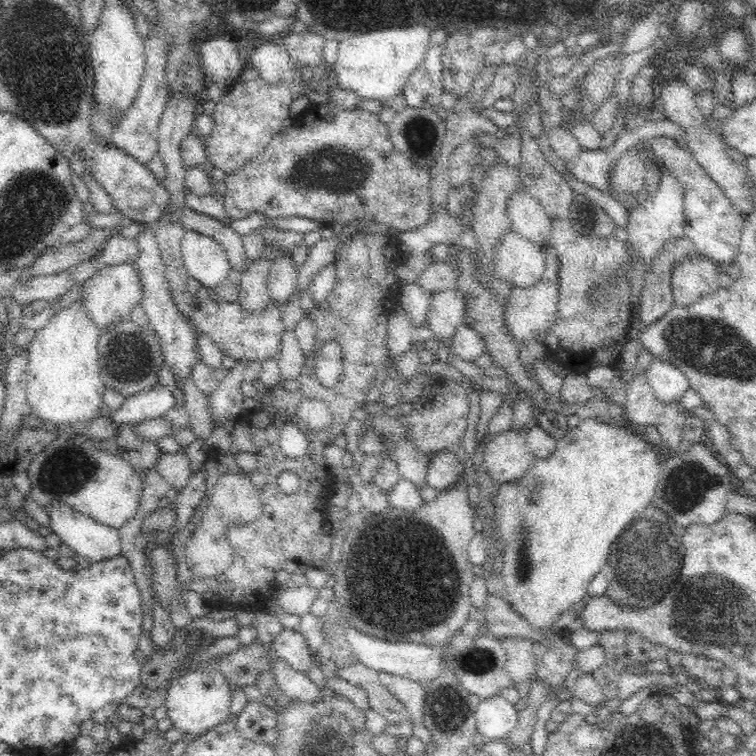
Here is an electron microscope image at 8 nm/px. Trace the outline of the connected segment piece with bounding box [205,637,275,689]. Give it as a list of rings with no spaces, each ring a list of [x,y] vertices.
[[[256,637],[256,639],[249,645],[240,645],[237,648],[237,651],[234,651],[232,656],[228,657],[225,661],[210,663],[205,667],[215,668],[216,670],[219,670],[222,674],[224,674],[224,676],[227,676],[231,687],[234,689],[236,689],[237,686],[245,687],[250,684],[254,684],[256,676],[258,676],[258,672],[265,671],[269,668],[269,650],[274,649],[275,651],[275,644],[273,644],[273,640],[274,638],[272,638],[272,642],[268,642],[268,644],[263,644],[263,642],[261,642],[261,640]]]

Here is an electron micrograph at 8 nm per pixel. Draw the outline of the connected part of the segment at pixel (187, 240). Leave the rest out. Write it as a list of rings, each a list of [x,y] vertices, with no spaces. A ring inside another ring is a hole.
[[[187,230],[182,238],[181,250],[189,277],[205,288],[220,287],[232,270],[222,244],[199,232]]]

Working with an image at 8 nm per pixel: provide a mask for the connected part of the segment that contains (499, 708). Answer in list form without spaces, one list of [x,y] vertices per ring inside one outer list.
[[[498,695],[479,701],[476,711],[477,732],[486,741],[502,740],[518,726],[519,714],[514,706]]]

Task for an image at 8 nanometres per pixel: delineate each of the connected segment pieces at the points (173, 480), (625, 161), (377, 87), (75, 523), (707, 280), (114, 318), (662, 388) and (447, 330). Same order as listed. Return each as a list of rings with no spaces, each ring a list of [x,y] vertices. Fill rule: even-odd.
[[[184,452],[162,453],[156,472],[166,480],[166,484],[173,488],[178,495],[185,489],[194,474]]]
[[[635,147],[628,149],[611,170],[611,190],[637,192],[644,185],[644,162],[636,153]]]
[[[422,24],[416,26],[370,26],[366,34],[352,32],[344,41],[339,42],[339,50],[332,74],[337,86],[350,91],[363,100],[377,100],[386,104],[390,98],[401,96],[410,74],[424,59],[431,32]]]
[[[66,503],[52,505],[47,510],[47,514],[50,516],[50,524],[53,532],[60,536],[64,545],[68,545],[74,550],[76,556],[82,556],[82,558],[86,558],[92,564],[122,555],[119,530],[108,525],[98,524],[95,520],[82,515],[78,511],[74,511]]]
[[[702,257],[682,260],[671,273],[673,305],[690,308],[699,300],[720,290],[721,265]]]
[[[118,264],[100,269],[94,276],[84,280],[81,284],[81,294],[76,301],[83,306],[87,318],[104,331],[112,325],[129,319],[131,309],[141,302],[142,294],[139,273],[134,265]]]
[[[654,357],[645,373],[654,397],[662,405],[681,404],[681,399],[690,388],[686,375],[658,357]]]
[[[456,290],[438,291],[431,298],[426,319],[436,342],[448,340],[463,322],[468,312],[468,302]]]

